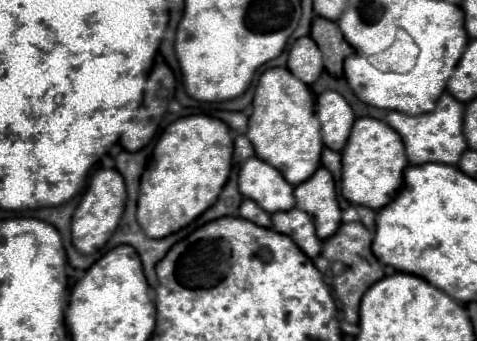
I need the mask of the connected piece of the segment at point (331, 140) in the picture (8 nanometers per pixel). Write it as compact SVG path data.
M325 90L317 98L317 116L321 122L321 134L327 148L341 152L355 122L355 114L347 100L333 90Z

